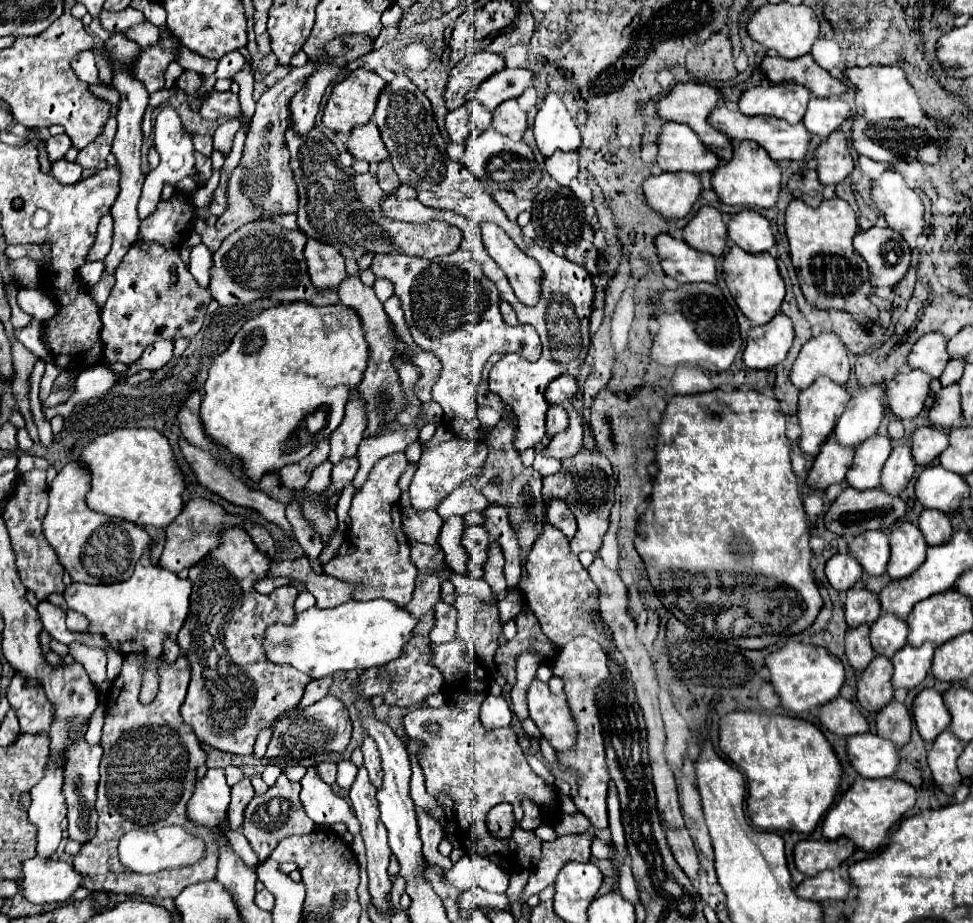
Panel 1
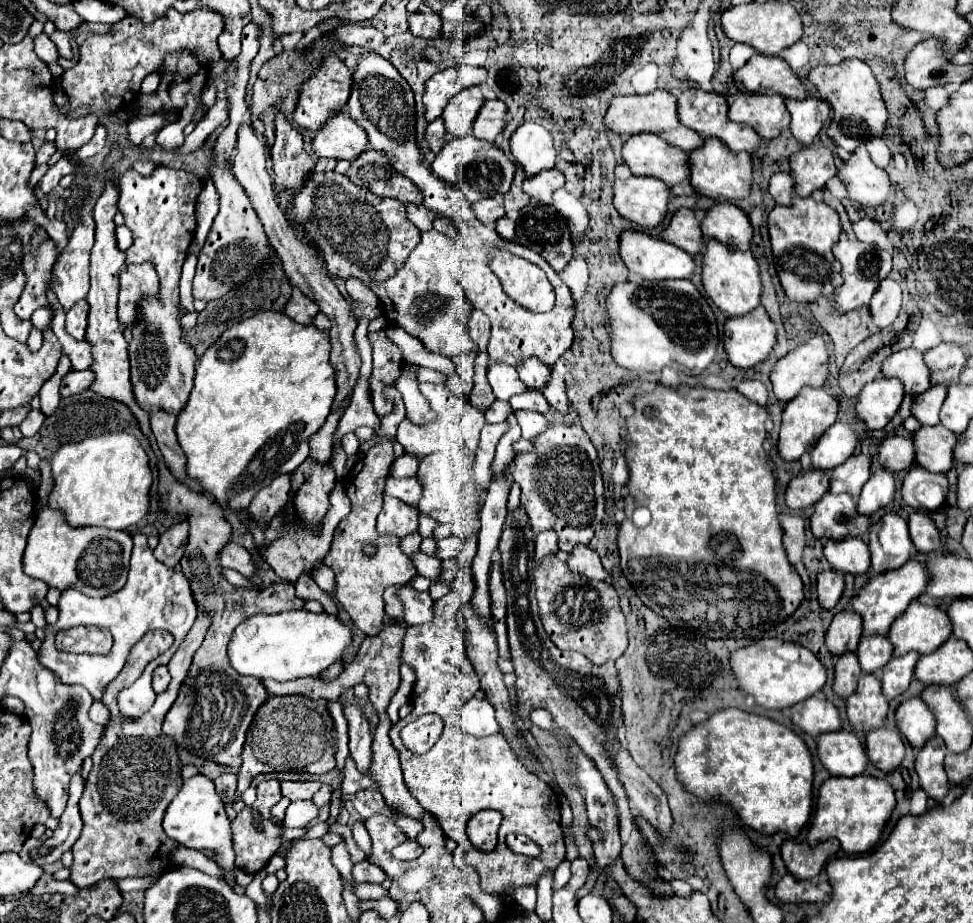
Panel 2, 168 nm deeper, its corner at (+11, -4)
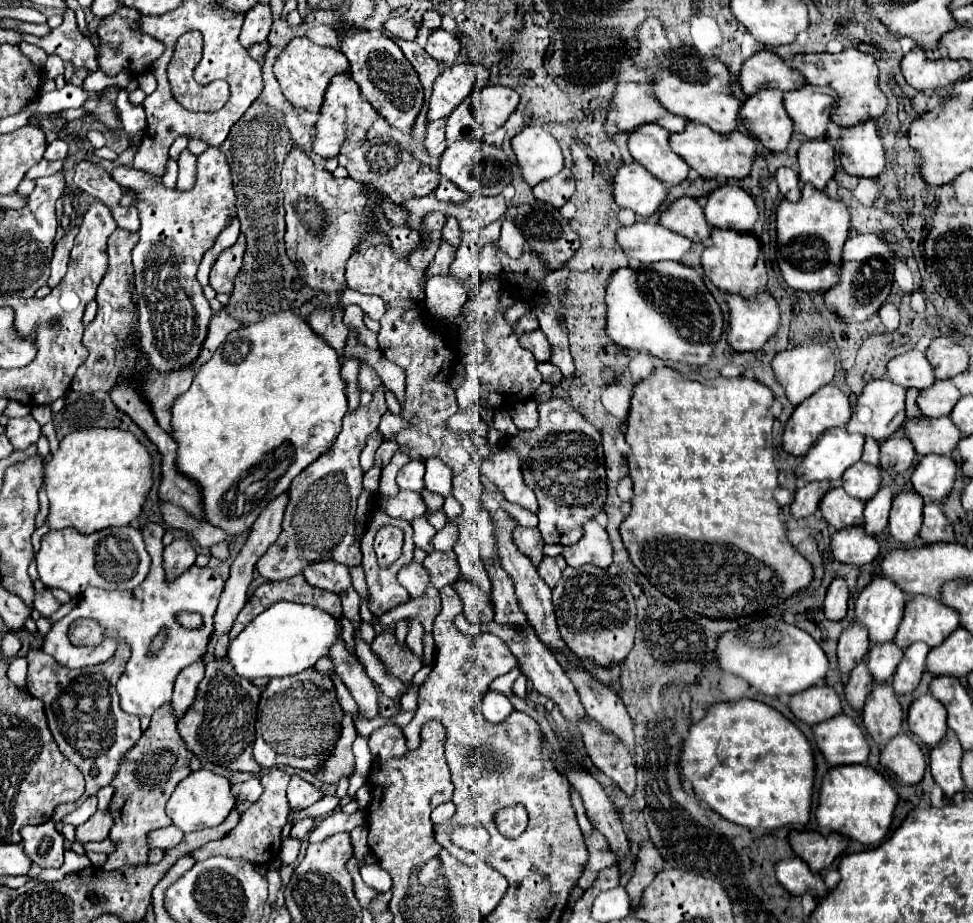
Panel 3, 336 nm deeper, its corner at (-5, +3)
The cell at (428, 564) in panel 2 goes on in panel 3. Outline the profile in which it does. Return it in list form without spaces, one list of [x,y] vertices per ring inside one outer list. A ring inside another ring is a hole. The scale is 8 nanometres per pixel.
[[[426,518],[412,520],[412,528],[414,528],[414,546],[424,550],[426,554],[432,554],[434,552],[432,538],[434,538],[436,530],[430,526],[430,522]]]

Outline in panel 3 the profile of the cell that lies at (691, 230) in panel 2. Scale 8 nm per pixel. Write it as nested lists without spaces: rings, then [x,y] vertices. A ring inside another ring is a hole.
[[[678,198],[666,212],[662,212],[660,224],[692,242],[708,242],[712,232],[702,206],[694,198]]]

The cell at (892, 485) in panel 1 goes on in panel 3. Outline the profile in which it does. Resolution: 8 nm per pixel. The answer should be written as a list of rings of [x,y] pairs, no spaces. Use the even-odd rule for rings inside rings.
[[[882,486],[878,490],[878,494],[866,502],[866,510],[864,510],[866,524],[864,524],[864,530],[868,534],[876,536],[888,526],[888,512],[890,512],[890,504],[892,504],[894,494],[896,492],[892,490],[892,486]]]

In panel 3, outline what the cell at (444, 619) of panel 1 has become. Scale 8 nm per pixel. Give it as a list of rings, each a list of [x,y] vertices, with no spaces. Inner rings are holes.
[[[408,564],[398,574],[398,582],[407,590],[411,598],[424,596],[424,590],[430,584],[430,572],[422,564]]]

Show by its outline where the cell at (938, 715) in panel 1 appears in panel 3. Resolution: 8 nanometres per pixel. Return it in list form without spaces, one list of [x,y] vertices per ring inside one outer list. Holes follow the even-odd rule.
[[[930,694],[916,698],[908,710],[910,730],[928,746],[936,746],[946,732],[946,708]]]

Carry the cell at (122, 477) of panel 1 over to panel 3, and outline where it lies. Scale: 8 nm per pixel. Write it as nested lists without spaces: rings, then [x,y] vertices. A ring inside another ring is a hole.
[[[88,428],[70,432],[52,460],[44,476],[50,498],[50,528],[72,526],[82,534],[92,534],[110,526],[128,526],[142,514],[154,484],[152,454],[128,430],[120,428]]]

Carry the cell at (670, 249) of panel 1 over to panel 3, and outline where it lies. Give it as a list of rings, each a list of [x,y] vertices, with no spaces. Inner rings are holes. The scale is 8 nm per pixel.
[[[636,222],[624,226],[616,234],[618,244],[624,248],[628,258],[636,258],[644,264],[676,260],[680,262],[686,252],[690,252],[692,242],[676,232],[670,232],[662,224]]]

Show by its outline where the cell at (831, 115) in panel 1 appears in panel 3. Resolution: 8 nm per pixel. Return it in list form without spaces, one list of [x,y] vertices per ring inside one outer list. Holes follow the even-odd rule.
[[[806,84],[800,90],[786,92],[784,106],[790,112],[794,126],[808,138],[820,138],[826,134],[830,112],[838,102],[838,94],[828,86]]]

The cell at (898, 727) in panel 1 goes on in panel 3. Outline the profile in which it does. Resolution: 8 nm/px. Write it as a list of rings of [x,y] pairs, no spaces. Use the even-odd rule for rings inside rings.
[[[904,732],[894,736],[886,746],[884,752],[880,754],[880,762],[890,768],[900,784],[916,784],[924,776],[924,754],[920,746]]]

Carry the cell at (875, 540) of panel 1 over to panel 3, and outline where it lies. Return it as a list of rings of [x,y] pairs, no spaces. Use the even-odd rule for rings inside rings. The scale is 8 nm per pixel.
[[[844,528],[832,534],[832,554],[836,560],[860,568],[878,558],[878,540],[864,532],[864,528]]]

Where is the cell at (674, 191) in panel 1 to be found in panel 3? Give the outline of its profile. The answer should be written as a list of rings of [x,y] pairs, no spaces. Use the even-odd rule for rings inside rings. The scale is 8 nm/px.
[[[632,162],[616,172],[614,200],[620,208],[630,208],[642,218],[660,212],[668,196],[668,186],[652,176],[644,166]]]

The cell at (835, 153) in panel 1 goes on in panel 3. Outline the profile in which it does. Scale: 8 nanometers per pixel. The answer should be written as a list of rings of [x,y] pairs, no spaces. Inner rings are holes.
[[[808,140],[798,150],[798,176],[802,182],[810,182],[816,190],[824,190],[836,174],[834,148],[826,140]]]

